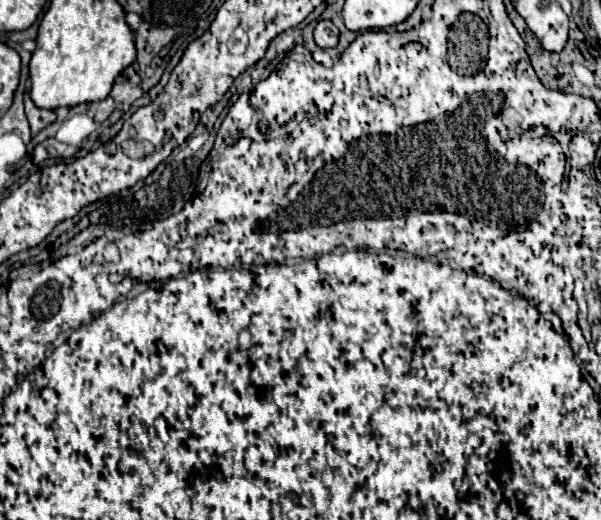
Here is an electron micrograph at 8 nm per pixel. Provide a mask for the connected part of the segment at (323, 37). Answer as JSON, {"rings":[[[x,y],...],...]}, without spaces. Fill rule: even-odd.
{"rings":[[[321,20],[315,26],[315,42],[321,48],[333,48],[333,46],[337,46],[337,42],[339,42],[339,30],[337,30],[337,26],[333,22],[329,22],[329,20]]]}

